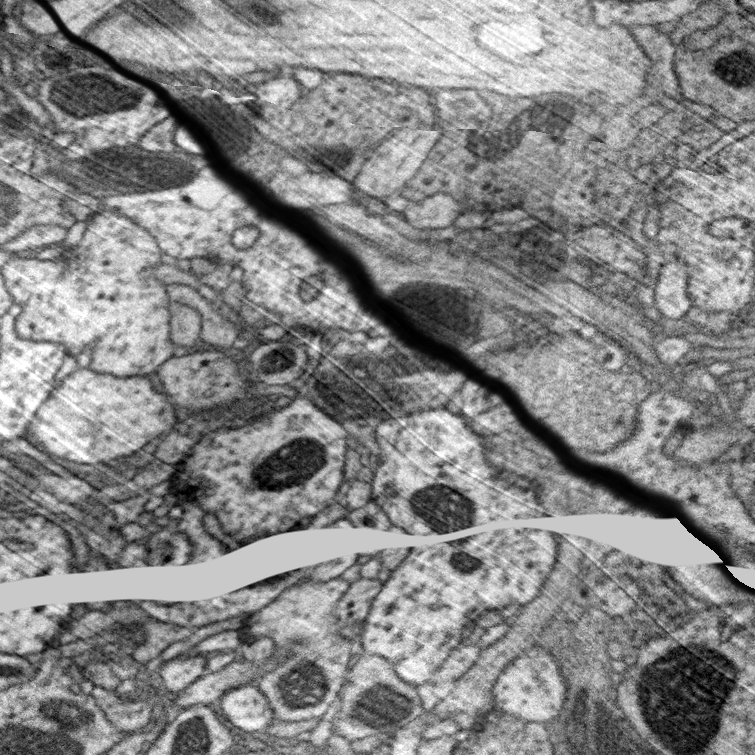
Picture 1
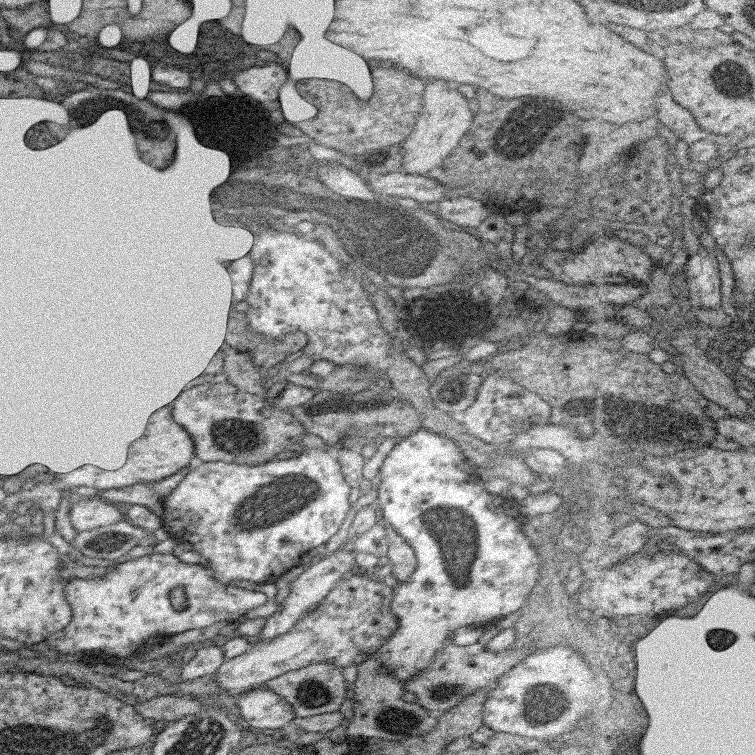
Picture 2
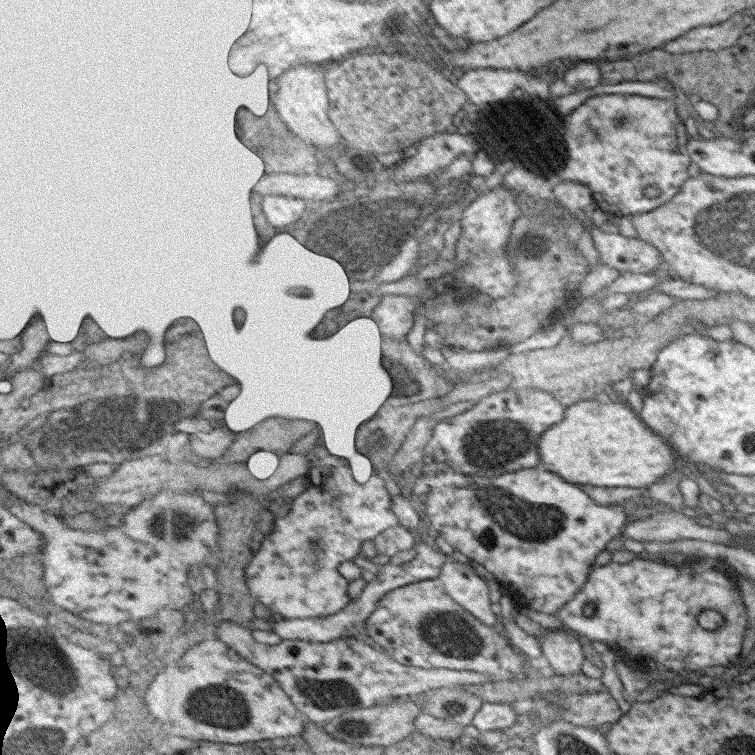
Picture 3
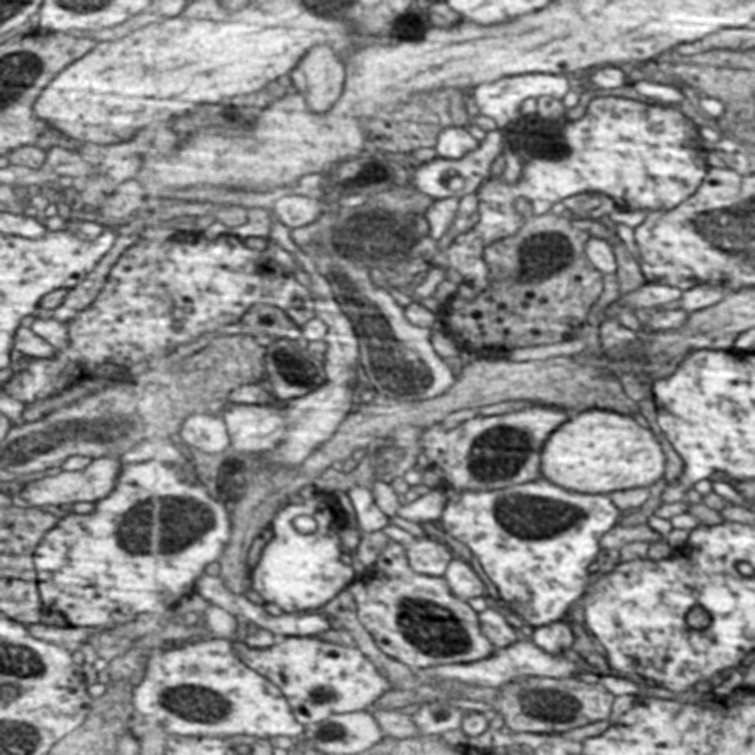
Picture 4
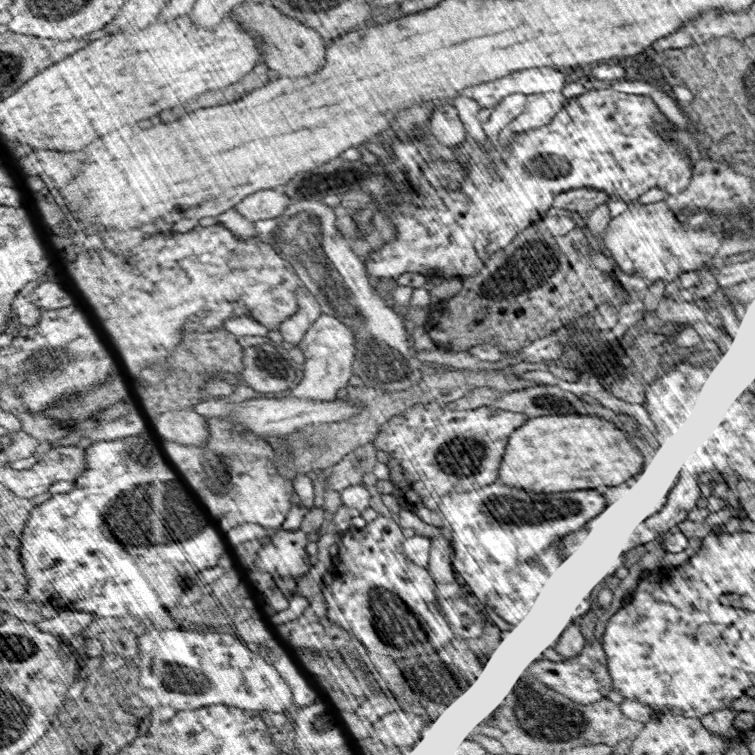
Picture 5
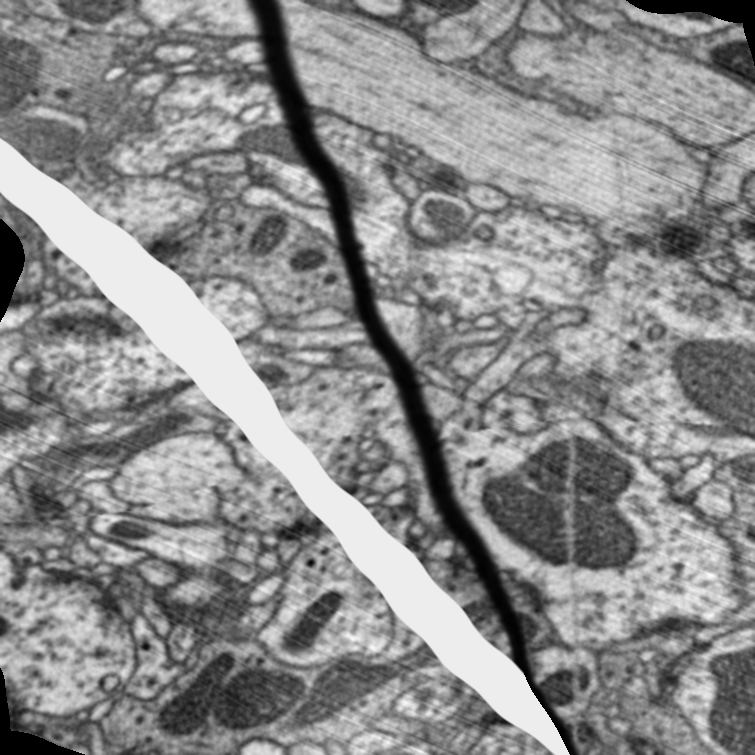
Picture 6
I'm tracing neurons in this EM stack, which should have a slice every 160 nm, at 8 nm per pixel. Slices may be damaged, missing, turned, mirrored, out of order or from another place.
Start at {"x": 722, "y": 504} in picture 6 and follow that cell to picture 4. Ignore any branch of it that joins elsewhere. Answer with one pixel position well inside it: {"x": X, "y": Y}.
{"x": 97, "y": 481}

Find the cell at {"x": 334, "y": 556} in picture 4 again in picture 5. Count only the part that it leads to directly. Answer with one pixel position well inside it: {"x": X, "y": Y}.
{"x": 162, "y": 508}

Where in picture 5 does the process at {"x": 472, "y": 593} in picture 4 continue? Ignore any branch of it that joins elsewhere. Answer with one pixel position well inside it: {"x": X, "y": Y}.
{"x": 442, "y": 565}

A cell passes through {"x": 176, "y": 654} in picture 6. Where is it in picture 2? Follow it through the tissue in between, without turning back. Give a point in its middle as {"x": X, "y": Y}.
{"x": 254, "y": 522}

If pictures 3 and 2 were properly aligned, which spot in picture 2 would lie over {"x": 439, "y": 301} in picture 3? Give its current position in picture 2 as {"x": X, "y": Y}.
{"x": 302, "y": 302}

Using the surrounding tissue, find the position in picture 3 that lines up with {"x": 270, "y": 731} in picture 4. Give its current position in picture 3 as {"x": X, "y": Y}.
{"x": 283, "y": 732}

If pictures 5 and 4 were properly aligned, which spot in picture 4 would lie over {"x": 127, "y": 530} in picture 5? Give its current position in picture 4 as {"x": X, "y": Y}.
{"x": 126, "y": 546}

